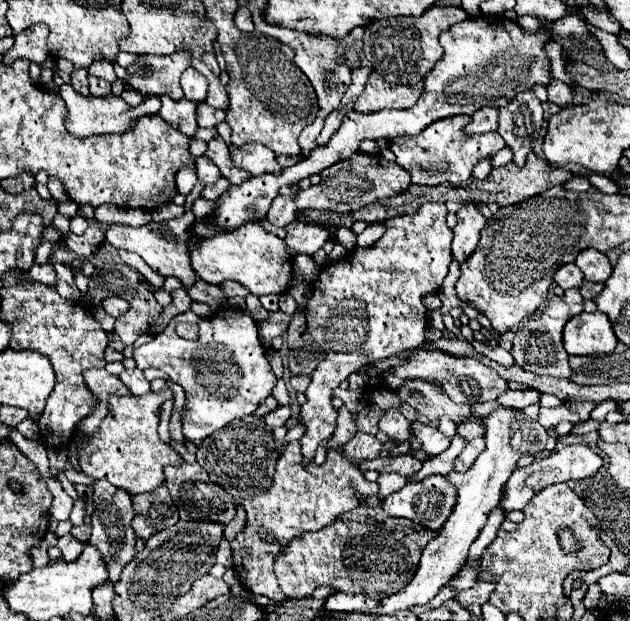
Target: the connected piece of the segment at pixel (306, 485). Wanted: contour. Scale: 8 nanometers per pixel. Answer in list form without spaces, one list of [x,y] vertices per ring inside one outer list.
[[[357,432],[353,440],[345,444],[343,452],[337,450],[327,452],[327,462],[323,466],[311,462],[307,468],[303,468],[299,442],[291,442],[287,446],[285,454],[277,460],[271,488],[265,494],[243,500],[241,506],[247,514],[247,524],[243,532],[237,534],[237,538],[231,542],[231,552],[239,554],[237,570],[241,572],[241,584],[249,592],[253,592],[255,596],[265,596],[275,602],[285,600],[273,574],[275,556],[295,536],[303,532],[321,530],[323,526],[335,522],[335,518],[341,512],[357,508],[359,498],[355,496],[355,492],[361,492],[363,496],[375,496],[379,492],[379,486],[363,478],[361,470],[357,468],[357,462],[367,458],[377,458],[381,450],[383,444],[375,436]]]

